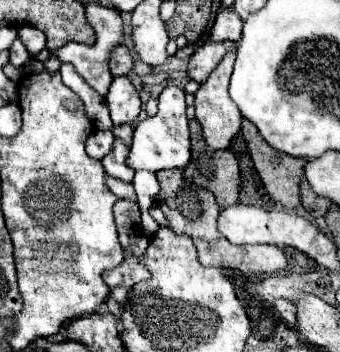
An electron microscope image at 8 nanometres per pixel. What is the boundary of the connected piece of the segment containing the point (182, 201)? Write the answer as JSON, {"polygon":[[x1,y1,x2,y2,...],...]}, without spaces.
{"polygon":[[162,170,156,174,160,182,160,194,156,198,156,206,166,214,170,228,176,234,186,234,192,238,192,242,198,248,200,264,204,266,218,266,218,268,236,268,240,272,260,272,260,274,274,274,286,268,286,256,278,246,234,246,226,238,220,236,216,230,216,218,220,212,220,206,214,200,214,194,198,188,196,184,190,184,182,176,180,170]]}

